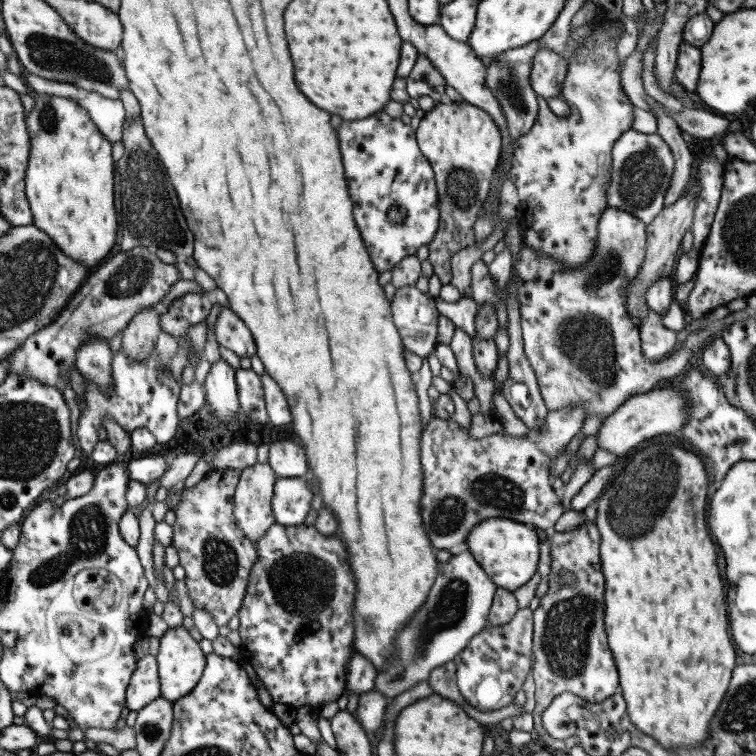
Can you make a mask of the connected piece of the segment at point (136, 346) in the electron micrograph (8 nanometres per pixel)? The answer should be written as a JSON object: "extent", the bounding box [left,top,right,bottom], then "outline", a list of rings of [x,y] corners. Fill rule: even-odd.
{"extent":[121,307,161,361],"outline":[[[148,307],[135,313],[121,331],[121,351],[129,361],[143,361],[151,355],[161,332],[159,307]]]}

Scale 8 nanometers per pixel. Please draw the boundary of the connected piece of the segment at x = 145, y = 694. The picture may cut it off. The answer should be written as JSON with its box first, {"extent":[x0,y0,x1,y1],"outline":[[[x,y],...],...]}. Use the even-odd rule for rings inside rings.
{"extent":[124,655,160,710],"outline":[[[145,655],[136,662],[131,673],[124,698],[128,710],[139,710],[160,696],[160,684],[156,669],[156,657]]]}

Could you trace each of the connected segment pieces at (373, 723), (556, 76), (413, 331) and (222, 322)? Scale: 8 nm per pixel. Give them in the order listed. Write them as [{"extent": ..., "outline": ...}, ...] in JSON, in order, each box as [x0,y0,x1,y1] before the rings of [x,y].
[{"extent":[356,690,388,733],"outline":[[[377,690],[358,694],[356,705],[357,722],[368,733],[374,733],[384,718],[388,697]]]},{"extent":[529,47,567,100],"outline":[[[539,47],[532,58],[532,65],[530,68],[529,84],[531,90],[535,91],[537,97],[547,100],[547,98],[553,98],[557,96],[560,98],[561,86],[563,86],[563,80],[567,70],[567,60],[561,55],[558,55],[555,51],[549,50],[545,47]]]},{"extent":[390,285,439,358],"outline":[[[413,285],[397,288],[390,301],[390,312],[392,324],[400,336],[402,348],[421,358],[431,355],[437,344],[436,332],[439,316],[435,308],[435,298],[431,297],[429,292],[423,293]]]},{"extent":[212,307,255,358],"outline":[[[221,307],[212,333],[219,346],[233,352],[239,358],[255,355],[255,343],[243,322],[230,310]]]}]

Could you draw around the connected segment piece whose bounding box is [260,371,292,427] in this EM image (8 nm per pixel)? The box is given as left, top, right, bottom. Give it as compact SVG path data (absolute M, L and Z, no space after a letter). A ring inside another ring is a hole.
M265 371L260 375L260 383L264 392L264 405L269 425L280 427L290 423L291 411L277 383Z

